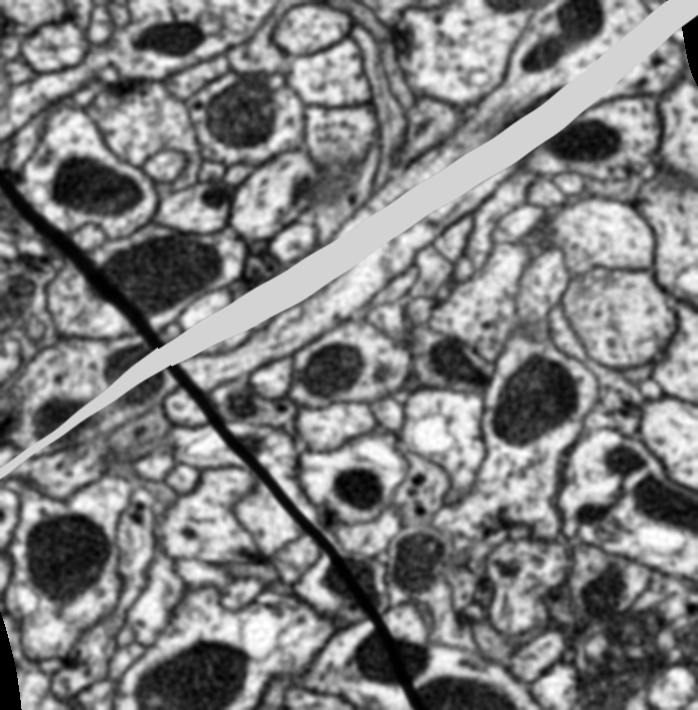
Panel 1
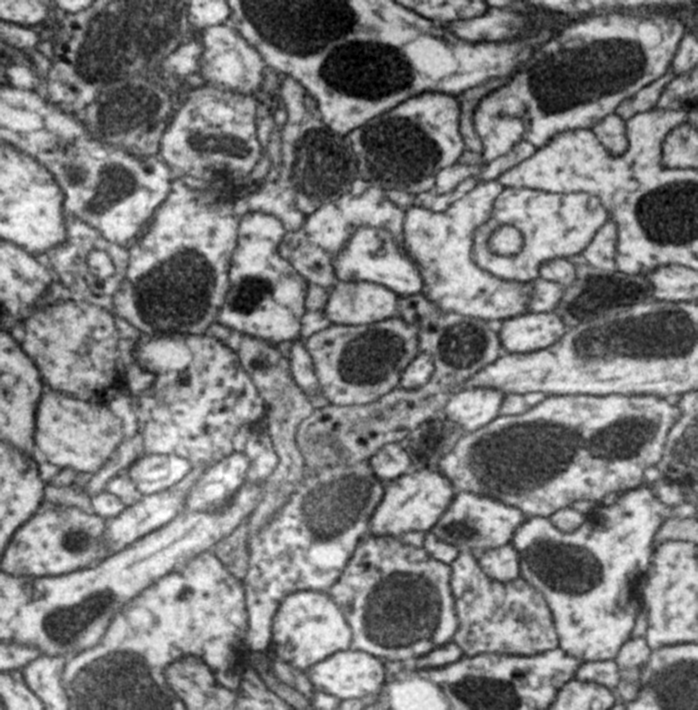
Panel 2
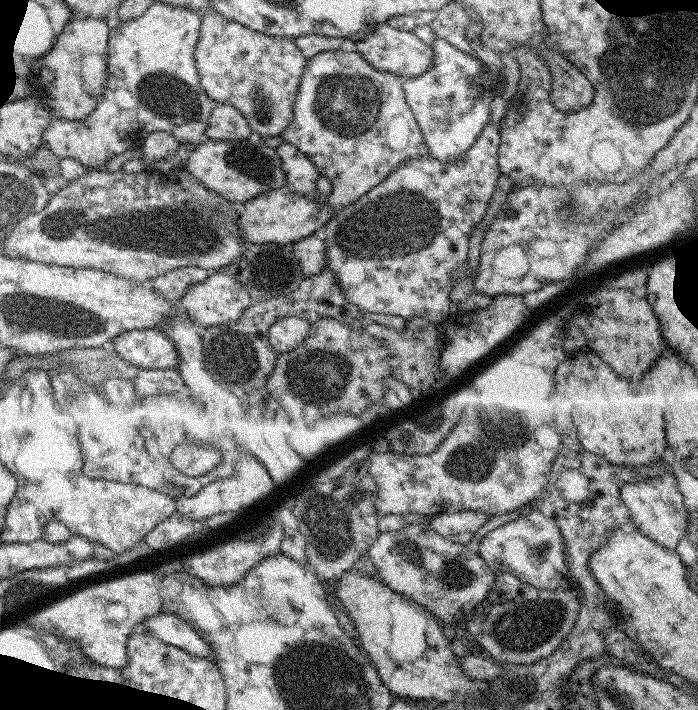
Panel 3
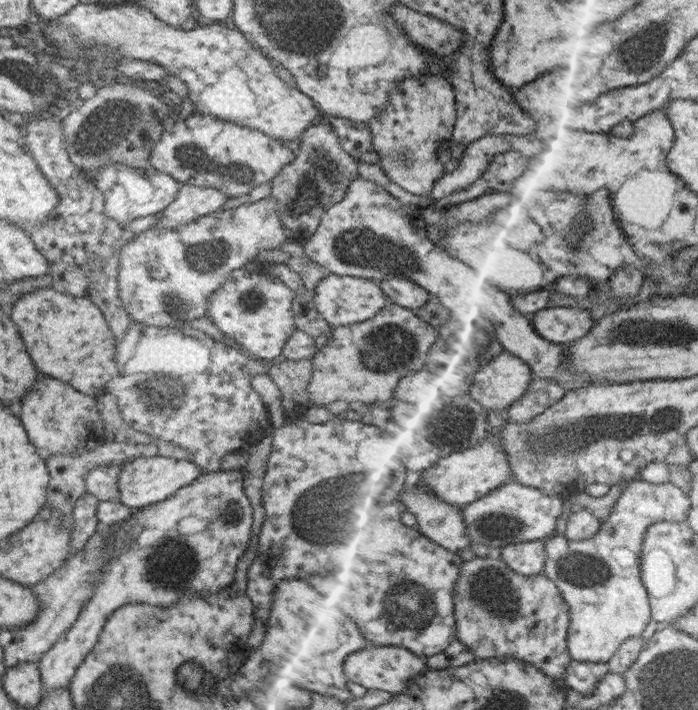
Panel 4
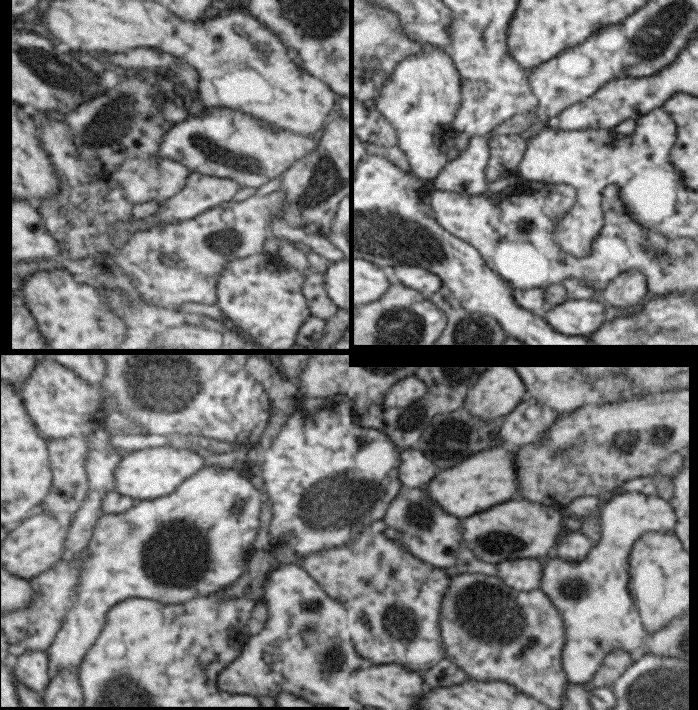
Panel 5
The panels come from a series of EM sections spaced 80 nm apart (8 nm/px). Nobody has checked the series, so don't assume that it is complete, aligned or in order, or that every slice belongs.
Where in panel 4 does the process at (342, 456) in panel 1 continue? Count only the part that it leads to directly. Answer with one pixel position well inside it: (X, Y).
(400, 290)

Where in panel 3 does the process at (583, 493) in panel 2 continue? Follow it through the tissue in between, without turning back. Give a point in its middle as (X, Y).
(132, 225)

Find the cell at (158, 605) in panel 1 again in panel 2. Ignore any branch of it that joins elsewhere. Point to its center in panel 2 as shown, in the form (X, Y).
(612, 131)

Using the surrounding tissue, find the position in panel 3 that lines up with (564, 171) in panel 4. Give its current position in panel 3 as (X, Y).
(118, 500)

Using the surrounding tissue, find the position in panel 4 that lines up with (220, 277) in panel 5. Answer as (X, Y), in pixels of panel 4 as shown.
(207, 289)

